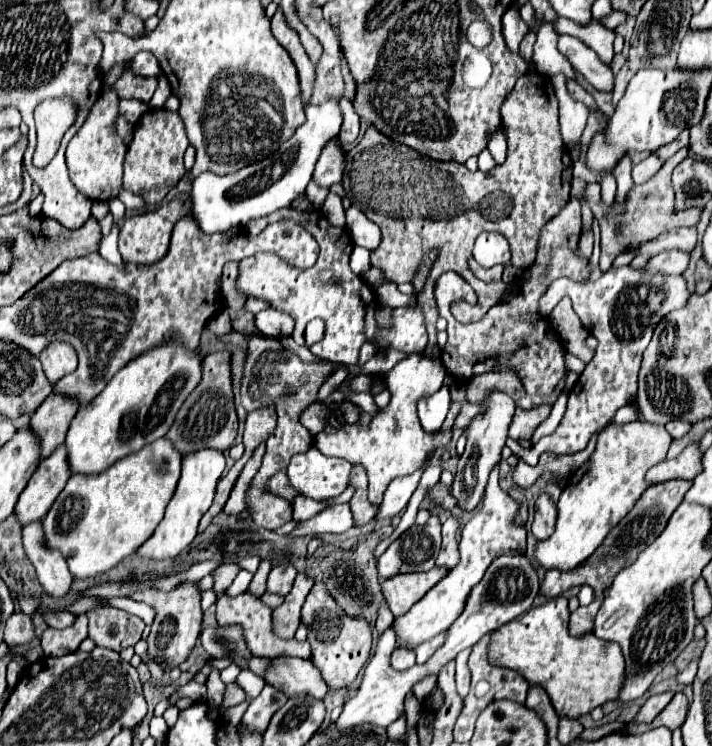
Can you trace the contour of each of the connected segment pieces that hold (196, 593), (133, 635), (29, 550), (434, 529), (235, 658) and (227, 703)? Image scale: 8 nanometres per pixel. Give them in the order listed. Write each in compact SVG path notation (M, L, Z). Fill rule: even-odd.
M180 584L172 592L160 592L160 590L140 590L132 594L134 600L146 602L148 606L154 608L156 616L150 626L150 634L146 638L148 642L148 658L154 664L162 666L180 666L192 652L198 634L200 634L200 624L202 624L202 608L200 608L200 588L198 584ZM162 660L162 662L160 662Z
M98 608L88 612L88 636L104 648L124 650L142 638L144 620L118 608Z
M32 522L22 528L24 538L24 550L36 568L38 580L42 584L42 590L48 596L64 598L70 592L72 586L72 574L66 566L66 560L58 550L48 550L42 540L42 524Z
M430 516L430 520L424 526L410 526L408 532L404 532L400 538L396 538L386 548L386 552L378 558L378 574L380 574L380 578L386 580L386 578L392 578L396 574L402 574L402 572L424 572L424 570L434 568L436 556L438 556L438 550L440 550L440 542L442 542L440 526L442 526L440 518Z
M202 626L200 634L204 650L212 658L226 658L232 664L238 664L242 670L248 670L248 662L254 658L250 648L246 646L246 640L242 638L242 626Z
M232 682L232 684L228 684L226 686L226 692L224 692L224 708L230 708L230 706L236 706L236 704L240 704L240 702L244 702L246 700L246 692L236 684L236 682Z

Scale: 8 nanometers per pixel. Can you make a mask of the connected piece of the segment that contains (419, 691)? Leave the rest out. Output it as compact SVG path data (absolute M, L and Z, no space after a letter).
M428 676L426 678L423 678L418 682L414 688L413 692L418 700L421 702L425 700L430 693L434 690L434 688L437 686L437 676Z

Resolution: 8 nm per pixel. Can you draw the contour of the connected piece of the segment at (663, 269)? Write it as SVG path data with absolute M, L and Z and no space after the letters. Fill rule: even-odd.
M666 250L658 256L652 256L644 270L648 274L682 274L688 266L688 252Z

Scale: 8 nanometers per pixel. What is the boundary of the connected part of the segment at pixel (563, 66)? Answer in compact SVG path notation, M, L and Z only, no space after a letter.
M529 2L520 7L519 13L529 28L534 30L537 35L532 56L532 63L537 71L549 77L563 73L568 79L576 80L572 65L558 51L557 33L553 24L549 22L536 23L534 9Z

